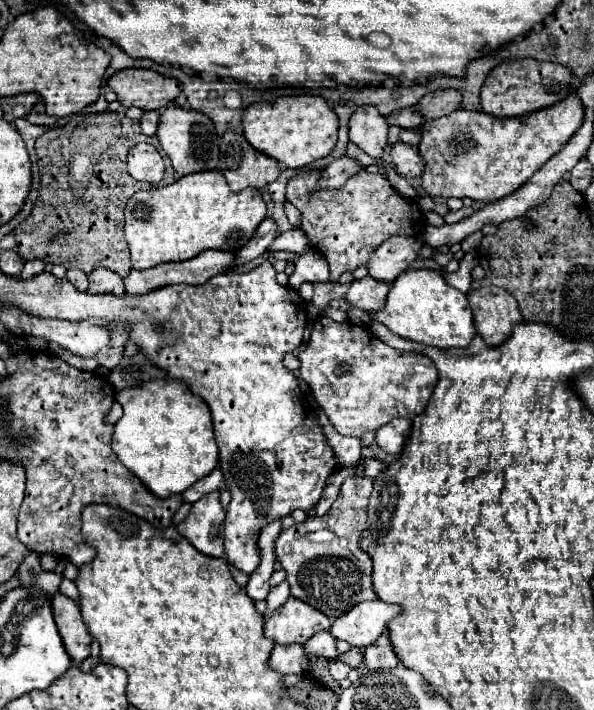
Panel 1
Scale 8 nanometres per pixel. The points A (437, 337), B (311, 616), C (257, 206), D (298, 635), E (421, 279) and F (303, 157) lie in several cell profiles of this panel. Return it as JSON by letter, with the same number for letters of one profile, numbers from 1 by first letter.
{"A":1,"B":2,"C":3,"D":2,"E":1,"F":4}

